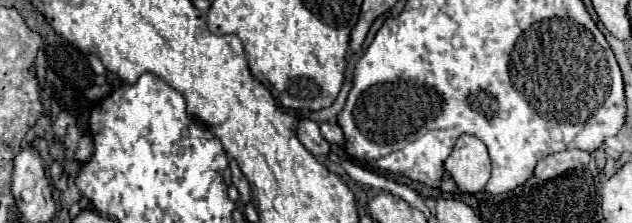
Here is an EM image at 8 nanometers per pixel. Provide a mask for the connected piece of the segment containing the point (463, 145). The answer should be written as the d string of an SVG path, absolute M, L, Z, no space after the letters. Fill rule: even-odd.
M459 136L453 152L445 160L445 170L453 176L459 190L469 194L481 192L491 176L487 146L477 136Z

